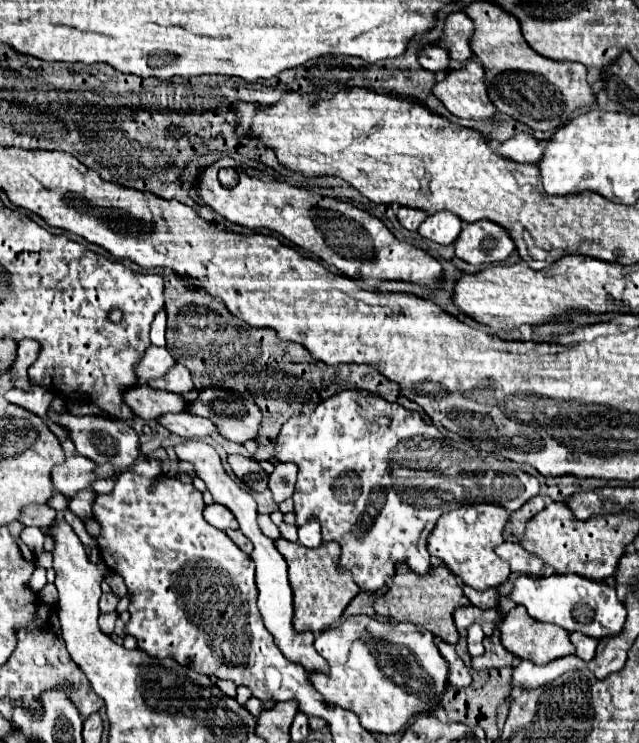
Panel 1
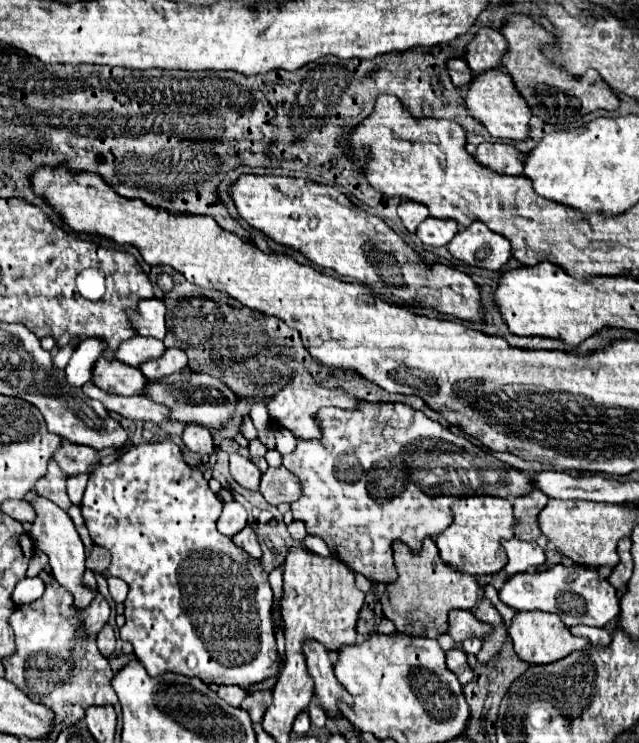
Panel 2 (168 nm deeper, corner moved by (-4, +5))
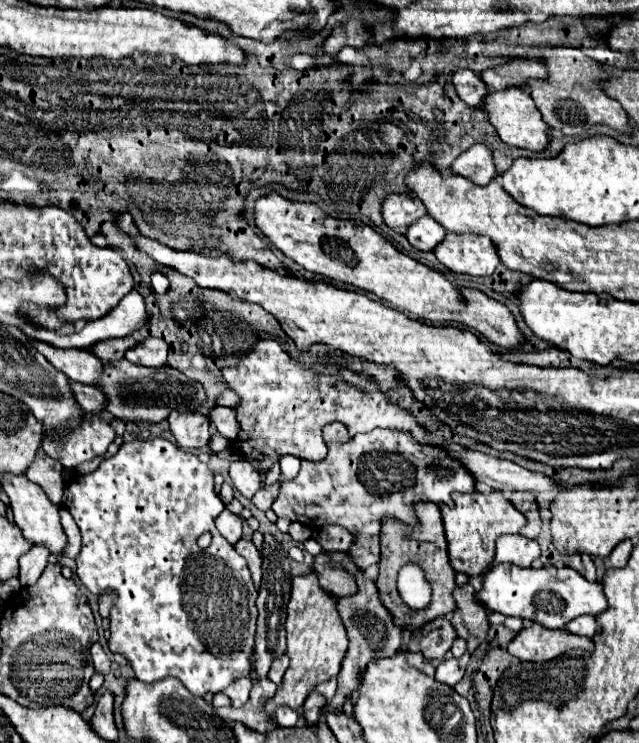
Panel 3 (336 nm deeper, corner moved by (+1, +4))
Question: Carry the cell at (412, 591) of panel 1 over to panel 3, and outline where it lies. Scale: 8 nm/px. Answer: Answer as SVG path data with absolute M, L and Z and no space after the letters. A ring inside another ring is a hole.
M416 505L416 515L420 517L420 527L416 529L408 529L408 525L396 521L396 519L388 519L384 517L382 521L382 533L380 533L380 575L376 579L376 587L380 593L380 601L382 605L392 613L394 623L404 631L410 633L414 629L420 629L424 623L436 619L436 617L444 617L456 611L456 599L454 599L454 589L456 589L456 573L454 569L448 565L448 551L446 551L446 541L444 541L444 527L442 527L442 517L436 505ZM408 563L416 563L422 571L426 581L432 587L432 601L428 607L424 609L412 609L408 607L398 589L396 589L396 577L400 567L408 565Z

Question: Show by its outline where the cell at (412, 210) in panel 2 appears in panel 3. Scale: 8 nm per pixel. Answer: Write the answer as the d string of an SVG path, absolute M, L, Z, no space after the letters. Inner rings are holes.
M402 193L402 195L388 195L382 207L384 223L394 231L404 235L408 231L408 225L416 221L416 217L422 217L426 213L424 205L416 201L414 195Z

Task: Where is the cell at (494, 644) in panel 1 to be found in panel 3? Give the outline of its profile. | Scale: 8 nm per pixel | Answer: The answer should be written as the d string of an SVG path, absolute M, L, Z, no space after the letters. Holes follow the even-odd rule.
M472 585L456 587L456 601L458 609L450 621L458 637L468 641L468 653L474 653L476 647L486 641L490 629L488 611L480 601L476 601L476 589Z

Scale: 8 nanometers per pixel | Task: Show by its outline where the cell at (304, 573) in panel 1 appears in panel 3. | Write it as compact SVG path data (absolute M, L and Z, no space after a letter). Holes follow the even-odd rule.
M316 573L292 577L286 633L288 633L286 655L290 657L290 667L286 669L276 695L268 699L264 705L266 715L270 719L276 717L278 707L290 707L300 711L304 699L314 691L318 683L338 675L344 661L344 653L348 651L348 633L336 609L336 597L320 587Z

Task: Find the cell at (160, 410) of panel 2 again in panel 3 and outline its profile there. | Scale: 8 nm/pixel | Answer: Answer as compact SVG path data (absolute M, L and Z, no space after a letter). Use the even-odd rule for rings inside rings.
M70 383L72 391L76 393L76 401L86 413L102 413L108 407L108 397L98 387L88 387L80 383Z

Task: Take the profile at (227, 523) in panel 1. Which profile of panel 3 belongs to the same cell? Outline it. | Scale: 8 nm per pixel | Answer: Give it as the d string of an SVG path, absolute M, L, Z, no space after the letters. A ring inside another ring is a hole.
M224 509L224 511L216 517L216 529L218 529L218 533L220 533L228 543L234 545L234 543L242 537L242 519L240 519L236 513Z

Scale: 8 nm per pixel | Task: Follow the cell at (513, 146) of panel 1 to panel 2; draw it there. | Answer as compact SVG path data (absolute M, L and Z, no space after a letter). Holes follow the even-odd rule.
M483 142L477 146L473 158L493 170L493 172L499 172L499 174L509 174L509 176L517 176L519 172L523 172L523 160L521 160L521 154L509 146L509 144L489 144L489 142Z

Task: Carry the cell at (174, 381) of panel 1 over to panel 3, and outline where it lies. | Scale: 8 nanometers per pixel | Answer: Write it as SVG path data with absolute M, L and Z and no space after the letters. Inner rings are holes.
M148 337L140 345L136 345L136 349L128 349L128 353L124 357L134 365L162 367L168 361L168 345L164 339Z

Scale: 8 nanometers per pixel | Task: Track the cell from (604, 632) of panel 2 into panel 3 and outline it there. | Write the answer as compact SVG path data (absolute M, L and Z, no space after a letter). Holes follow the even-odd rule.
M588 615L576 617L576 621L568 623L564 629L570 631L570 633L574 633L574 635L584 635L584 637L594 637L594 635L601 632L598 629L596 619L594 617L588 617Z

